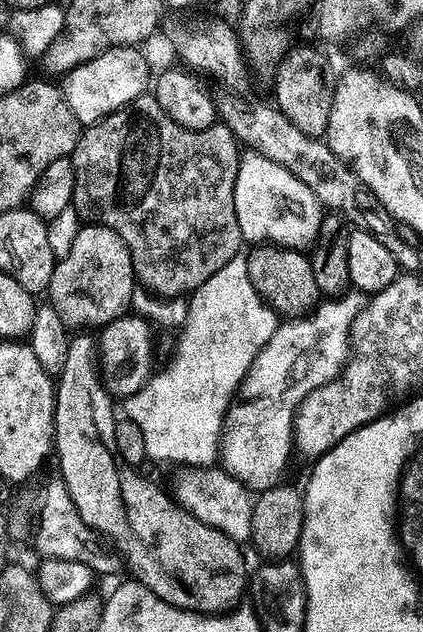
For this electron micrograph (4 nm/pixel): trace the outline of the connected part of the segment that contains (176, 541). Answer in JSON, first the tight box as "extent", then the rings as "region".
{"extent":[54,334,249,614],"region":[[[75,334],[68,342],[63,368],[57,372],[55,388],[55,446],[54,455],[59,455],[59,472],[64,486],[77,506],[77,514],[100,537],[113,545],[114,551],[131,567],[132,577],[138,578],[157,598],[175,604],[190,612],[222,614],[238,605],[243,591],[249,588],[249,568],[243,557],[241,544],[227,537],[221,530],[201,522],[182,505],[171,500],[151,480],[138,476],[132,465],[119,459],[115,426],[115,404],[110,389],[101,371],[100,345],[96,337]]]}

